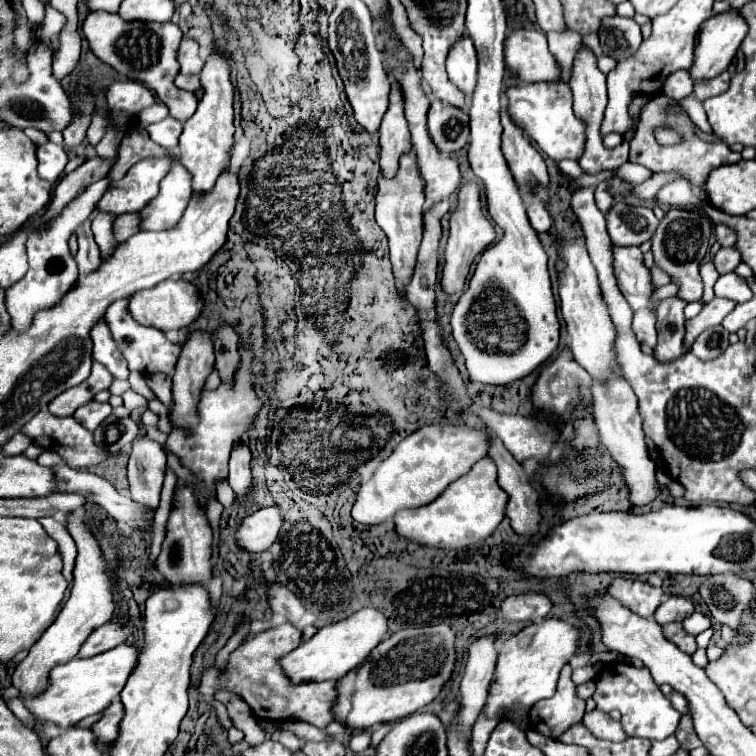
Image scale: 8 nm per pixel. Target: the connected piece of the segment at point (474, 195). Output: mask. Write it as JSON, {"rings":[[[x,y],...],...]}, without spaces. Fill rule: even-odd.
{"rings":[[[474,181],[464,183],[458,187],[458,201],[454,211],[450,211],[450,235],[444,251],[444,275],[442,275],[442,287],[446,293],[458,293],[464,287],[464,279],[468,275],[468,267],[474,261],[478,253],[482,253],[492,241],[496,239],[494,223],[484,215],[482,203],[480,203],[480,191]]]}

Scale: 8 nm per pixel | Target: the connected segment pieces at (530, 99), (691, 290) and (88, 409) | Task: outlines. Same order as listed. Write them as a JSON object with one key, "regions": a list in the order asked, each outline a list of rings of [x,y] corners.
{"regions":[[[[540,81],[540,83],[520,83],[504,91],[506,109],[510,119],[554,161],[578,159],[582,153],[584,129],[572,111],[570,87],[562,81]]],[[[672,207],[660,221],[654,237],[652,237],[652,253],[654,261],[660,269],[676,279],[680,285],[678,297],[684,301],[700,301],[702,299],[702,279],[698,273],[700,263],[708,251],[708,241],[712,237],[712,221],[698,209],[680,209]]],[[[90,401],[90,403],[82,405],[80,409],[76,409],[74,419],[80,421],[86,429],[94,431],[94,429],[110,415],[110,411],[112,411],[110,403],[96,403],[96,401]]]]}

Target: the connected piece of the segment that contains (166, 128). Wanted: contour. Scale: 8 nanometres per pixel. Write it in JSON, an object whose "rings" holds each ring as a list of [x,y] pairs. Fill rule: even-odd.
{"rings":[[[166,117],[164,121],[150,125],[146,131],[152,137],[152,141],[156,141],[156,143],[160,143],[164,147],[176,147],[178,137],[182,133],[182,123],[176,121],[174,117]]]}

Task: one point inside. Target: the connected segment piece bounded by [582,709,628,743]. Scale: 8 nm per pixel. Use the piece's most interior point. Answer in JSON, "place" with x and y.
{"place":[601,725]}

